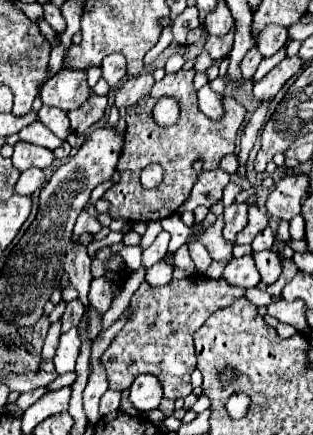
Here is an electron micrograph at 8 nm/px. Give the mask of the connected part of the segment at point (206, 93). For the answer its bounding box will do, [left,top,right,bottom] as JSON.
[197,84,224,120]

